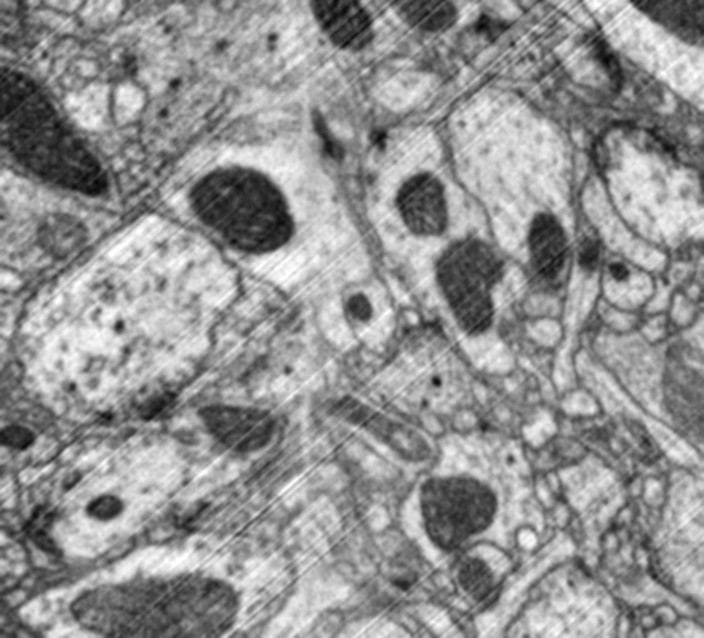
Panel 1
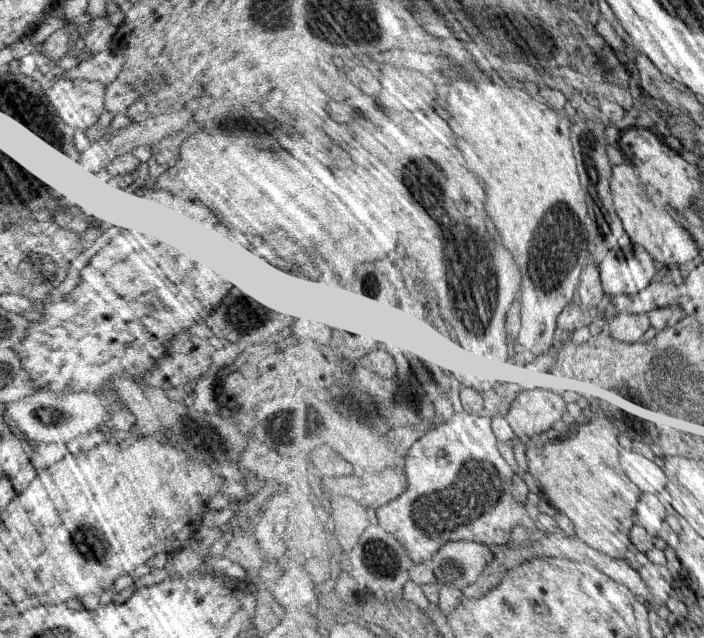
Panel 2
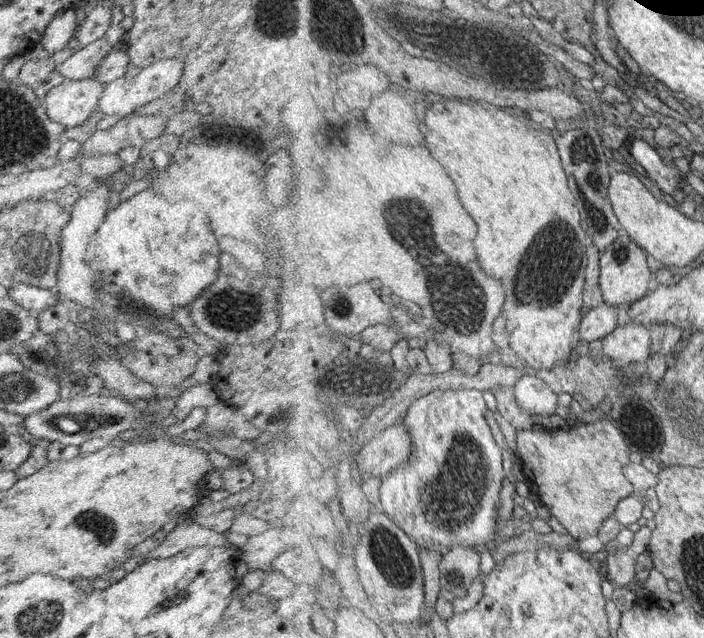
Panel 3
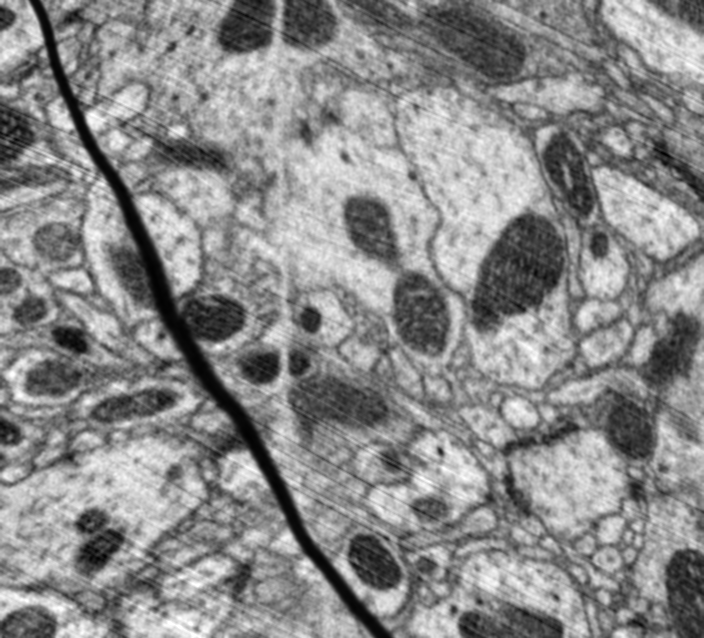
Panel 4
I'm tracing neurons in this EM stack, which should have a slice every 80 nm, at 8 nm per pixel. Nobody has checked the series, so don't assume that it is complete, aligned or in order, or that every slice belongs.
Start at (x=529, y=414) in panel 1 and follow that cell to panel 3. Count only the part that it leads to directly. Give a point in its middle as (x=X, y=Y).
(x=532, y=395)

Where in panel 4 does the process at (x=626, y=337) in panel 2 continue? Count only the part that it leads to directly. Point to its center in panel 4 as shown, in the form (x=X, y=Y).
(x=615, y=343)

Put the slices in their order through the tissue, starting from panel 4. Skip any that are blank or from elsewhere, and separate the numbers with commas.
4, 3, 2, 1

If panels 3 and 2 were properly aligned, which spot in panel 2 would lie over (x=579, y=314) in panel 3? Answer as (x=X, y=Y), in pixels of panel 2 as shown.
(x=577, y=303)

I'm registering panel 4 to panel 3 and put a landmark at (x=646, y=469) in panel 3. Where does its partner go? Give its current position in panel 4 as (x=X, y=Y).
(x=640, y=480)

